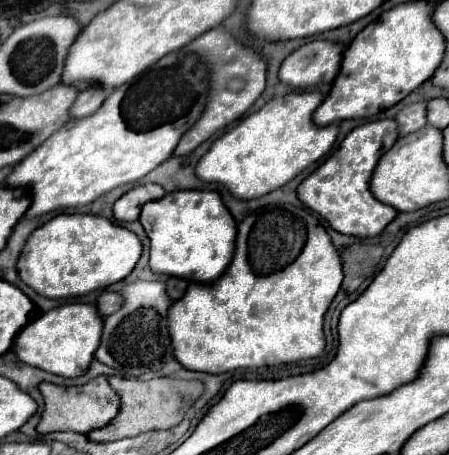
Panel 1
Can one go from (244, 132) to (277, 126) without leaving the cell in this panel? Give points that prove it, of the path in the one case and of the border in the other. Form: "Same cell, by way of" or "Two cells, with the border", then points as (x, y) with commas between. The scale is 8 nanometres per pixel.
Same cell, by way of (249, 132), (266, 116)

